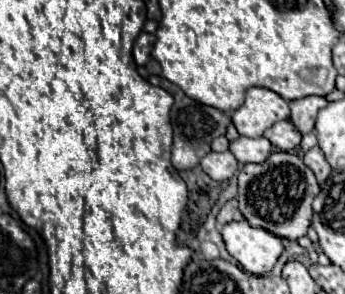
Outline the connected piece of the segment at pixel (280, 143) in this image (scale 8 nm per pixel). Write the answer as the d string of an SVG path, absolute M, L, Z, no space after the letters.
M285 119L285 121L279 121L275 123L273 127L269 127L265 131L265 137L271 141L273 147L277 147L279 151L295 151L301 143L301 133L295 129L295 125Z

